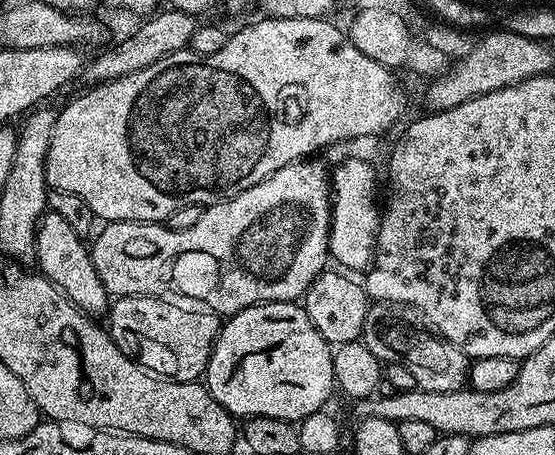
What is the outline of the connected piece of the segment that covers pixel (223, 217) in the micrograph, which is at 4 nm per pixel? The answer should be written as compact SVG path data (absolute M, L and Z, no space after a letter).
M298 161L289 163L283 169L271 173L263 181L251 185L243 193L239 193L233 199L223 199L220 203L206 206L201 212L199 221L187 229L171 229L164 222L160 223L110 223L106 222L101 232L96 232L97 240L91 243L91 254L95 273L103 281L105 290L113 297L128 297L131 295L152 295L154 297L180 297L185 301L198 299L198 304L204 305L208 310L221 317L234 315L236 311L242 311L248 307L254 307L256 303L291 303L300 300L305 290L320 277L330 262L329 254L329 220L331 218L331 175L321 163L309 163L313 161Z

